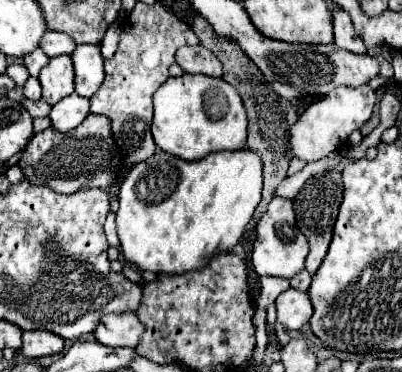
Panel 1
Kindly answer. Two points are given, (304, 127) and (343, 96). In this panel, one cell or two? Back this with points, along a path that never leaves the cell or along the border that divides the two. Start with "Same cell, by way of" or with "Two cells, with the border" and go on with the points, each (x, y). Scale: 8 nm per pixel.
Same cell, by way of (329, 121)

